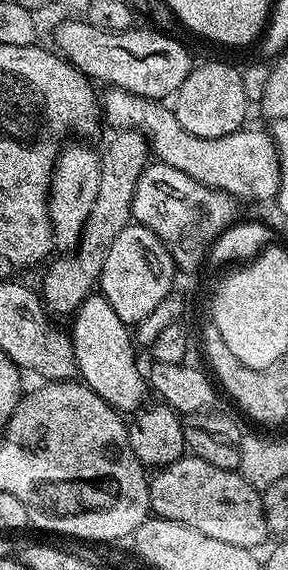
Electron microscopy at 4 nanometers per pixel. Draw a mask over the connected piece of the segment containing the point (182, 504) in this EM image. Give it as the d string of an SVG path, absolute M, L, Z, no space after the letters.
M183 454L166 468L157 469L149 481L150 510L155 517L192 526L208 538L251 550L258 550L268 537L262 493L244 479L241 471L229 472L193 454Z

